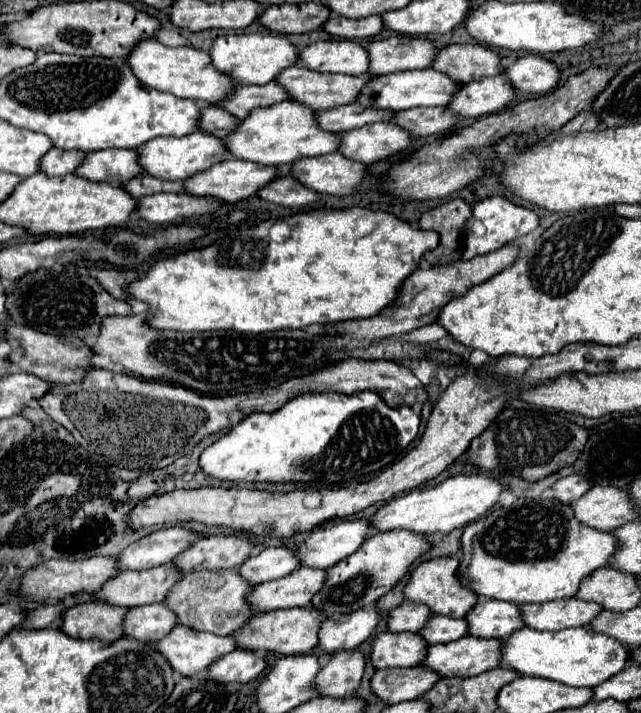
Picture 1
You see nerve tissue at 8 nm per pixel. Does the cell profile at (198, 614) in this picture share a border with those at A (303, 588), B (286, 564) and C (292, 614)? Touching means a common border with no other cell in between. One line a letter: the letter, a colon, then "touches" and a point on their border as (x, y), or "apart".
A: touches (249, 602)
B: touches (244, 578)
C: touches (244, 627)

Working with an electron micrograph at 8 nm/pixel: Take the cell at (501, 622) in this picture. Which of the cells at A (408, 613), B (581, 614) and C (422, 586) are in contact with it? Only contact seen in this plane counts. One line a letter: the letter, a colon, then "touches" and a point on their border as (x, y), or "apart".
A: apart
B: touches (521, 616)
C: touches (471, 608)

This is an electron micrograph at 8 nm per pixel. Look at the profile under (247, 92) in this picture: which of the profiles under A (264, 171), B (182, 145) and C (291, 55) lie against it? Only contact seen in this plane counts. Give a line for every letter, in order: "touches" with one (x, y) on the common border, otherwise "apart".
A: apart
B: apart
C: touches (256, 84)

